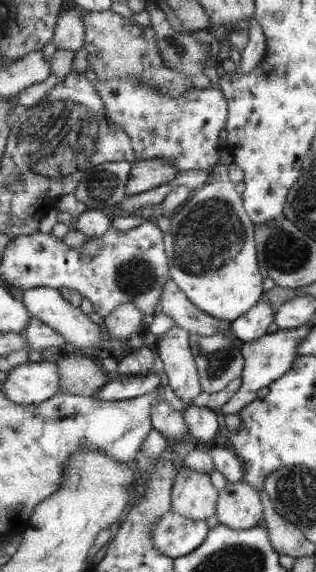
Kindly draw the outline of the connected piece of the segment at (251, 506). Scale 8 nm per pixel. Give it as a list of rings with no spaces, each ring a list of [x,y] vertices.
[[[248,482],[230,483],[219,491],[217,517],[232,529],[252,529],[263,524],[265,509],[260,490]]]

